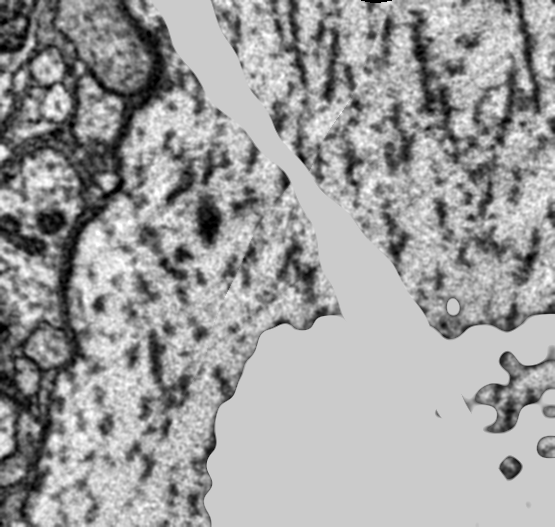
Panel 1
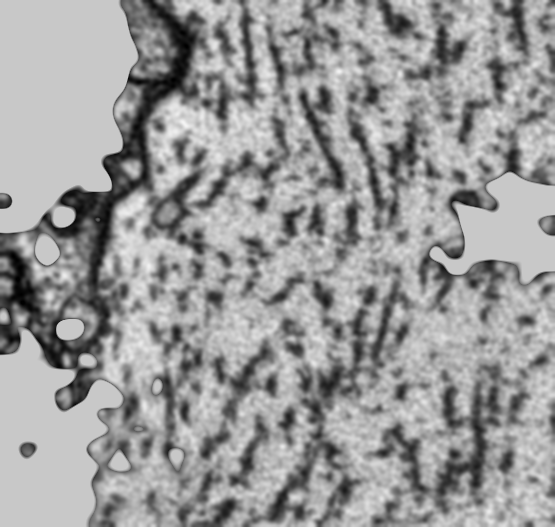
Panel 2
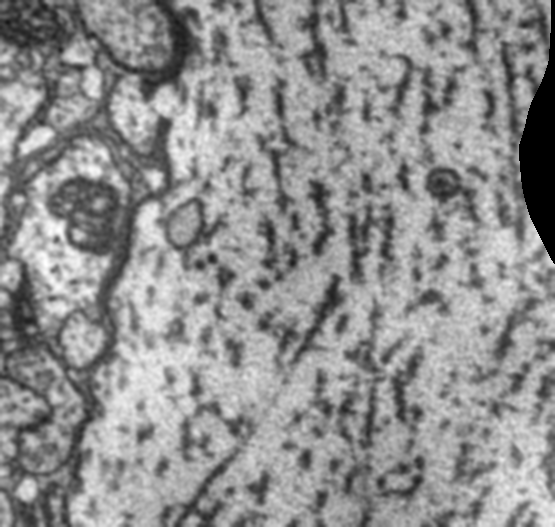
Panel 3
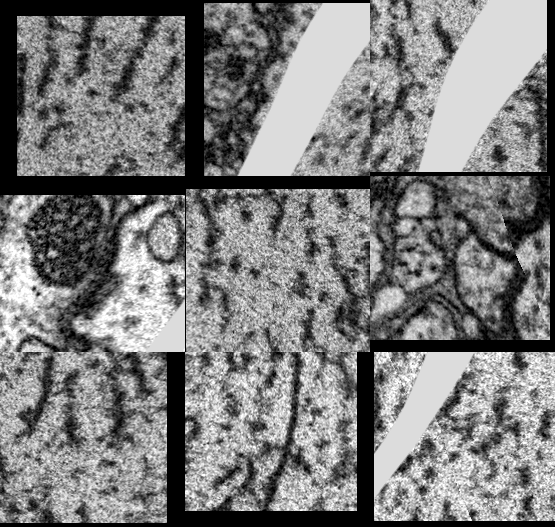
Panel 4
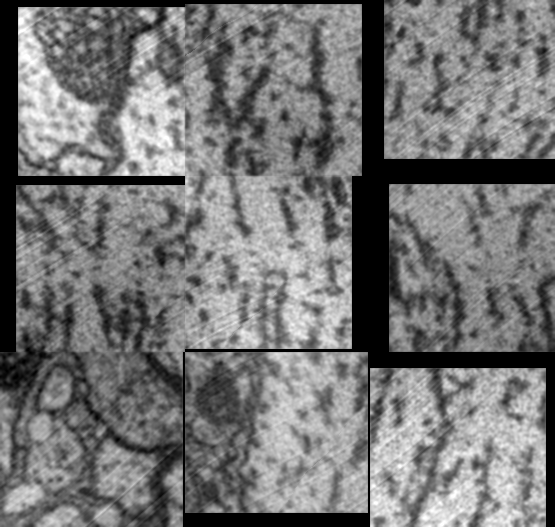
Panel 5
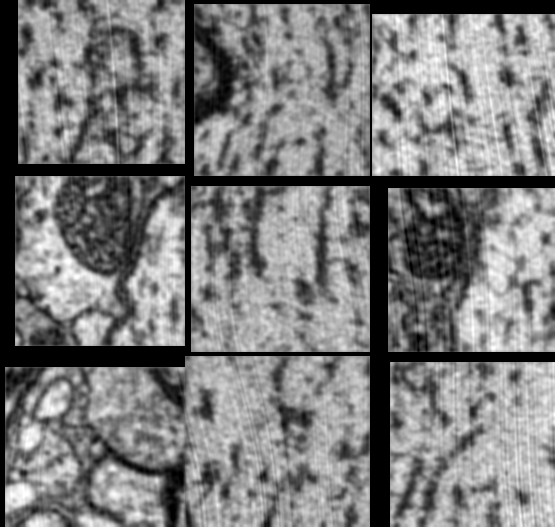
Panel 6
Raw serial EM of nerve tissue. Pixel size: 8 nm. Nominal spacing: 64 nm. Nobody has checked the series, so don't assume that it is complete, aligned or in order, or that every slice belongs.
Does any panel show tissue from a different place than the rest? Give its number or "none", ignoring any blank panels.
none

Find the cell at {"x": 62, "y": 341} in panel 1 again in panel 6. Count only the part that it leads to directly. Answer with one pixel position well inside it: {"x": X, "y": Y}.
{"x": 93, "y": 330}

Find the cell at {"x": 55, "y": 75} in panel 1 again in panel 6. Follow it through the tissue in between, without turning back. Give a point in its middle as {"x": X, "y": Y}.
{"x": 57, "y": 401}

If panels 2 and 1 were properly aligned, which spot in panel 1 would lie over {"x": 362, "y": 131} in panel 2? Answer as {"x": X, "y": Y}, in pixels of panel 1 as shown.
{"x": 368, "y": 119}

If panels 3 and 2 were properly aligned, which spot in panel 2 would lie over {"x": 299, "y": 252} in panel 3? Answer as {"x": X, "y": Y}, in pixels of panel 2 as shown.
{"x": 293, "y": 241}

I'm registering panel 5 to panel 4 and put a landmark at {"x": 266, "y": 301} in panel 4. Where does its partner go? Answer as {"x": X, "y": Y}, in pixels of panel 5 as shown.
{"x": 448, "y": 73}

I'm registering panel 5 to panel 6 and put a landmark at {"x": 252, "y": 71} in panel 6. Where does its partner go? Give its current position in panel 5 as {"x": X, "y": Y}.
{"x": 417, "y": 269}

